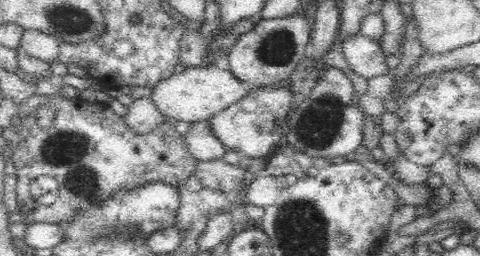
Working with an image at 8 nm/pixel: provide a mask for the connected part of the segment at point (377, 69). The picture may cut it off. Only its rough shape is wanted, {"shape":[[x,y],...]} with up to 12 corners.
{"shape":[[347,35],[342,52],[367,80],[387,73],[387,56],[371,38]]}

